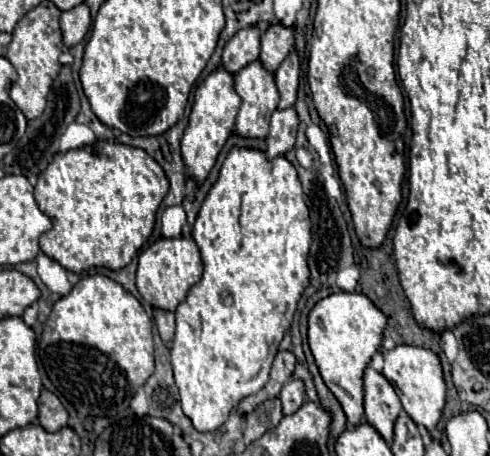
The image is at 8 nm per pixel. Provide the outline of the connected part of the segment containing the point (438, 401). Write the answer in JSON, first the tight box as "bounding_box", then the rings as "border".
{"bounding_box":[384,346,446,430],"border":[[[396,346],[396,350],[384,354],[384,378],[394,386],[396,394],[402,400],[406,414],[414,420],[414,424],[422,424],[426,430],[436,428],[442,418],[444,402],[446,402],[446,384],[442,376],[442,366],[438,356],[432,350],[418,346]]]}

